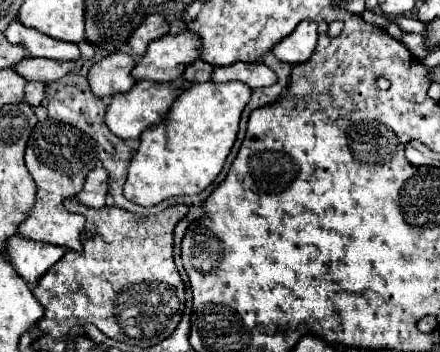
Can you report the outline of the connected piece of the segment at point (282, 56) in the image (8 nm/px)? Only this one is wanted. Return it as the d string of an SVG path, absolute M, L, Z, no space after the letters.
M304 20L294 28L294 32L290 36L280 40L272 48L272 54L280 62L300 64L300 62L306 62L310 58L310 54L314 52L316 40L318 40L318 26L310 20Z

